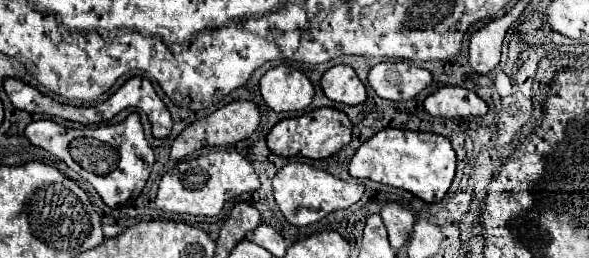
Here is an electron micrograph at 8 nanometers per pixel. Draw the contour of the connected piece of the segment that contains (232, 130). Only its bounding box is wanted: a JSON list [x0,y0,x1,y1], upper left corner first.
[171,101,261,159]

